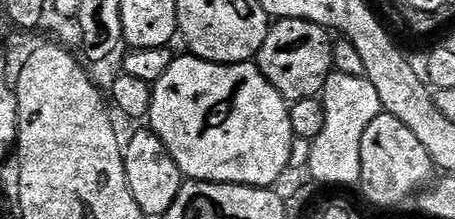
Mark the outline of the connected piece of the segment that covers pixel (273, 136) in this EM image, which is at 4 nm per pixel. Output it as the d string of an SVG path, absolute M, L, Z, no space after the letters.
M195 56L187 57L173 57L170 68L166 68L166 76L162 76L162 80L158 80L152 86L152 103L146 119L147 125L159 136L162 144L166 144L170 156L174 156L174 160L183 172L185 179L197 182L227 182L237 186L275 187L278 176L282 176L282 172L293 161L292 142L294 143L294 135L290 124L289 103L285 102L284 97L273 88L270 80L266 80L266 76L260 71L260 67L252 62L233 62L229 68L222 62L208 62L205 58Z

